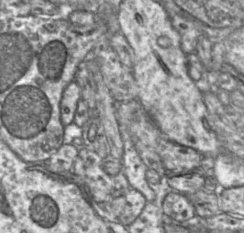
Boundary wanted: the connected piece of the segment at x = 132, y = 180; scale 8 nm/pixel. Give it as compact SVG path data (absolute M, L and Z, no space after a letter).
M121 125L119 128L124 142L121 172L126 176L131 188L141 192L148 202L154 202L156 193L146 180L148 168L136 151L126 126Z

